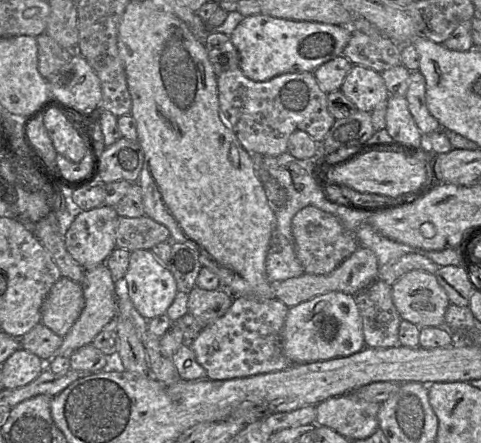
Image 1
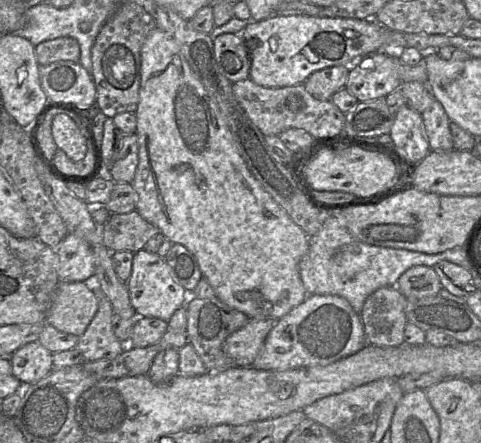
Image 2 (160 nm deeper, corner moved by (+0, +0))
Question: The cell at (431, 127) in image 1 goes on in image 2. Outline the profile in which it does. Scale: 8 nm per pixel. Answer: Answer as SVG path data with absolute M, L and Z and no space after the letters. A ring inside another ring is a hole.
M434 100L421 116L431 151L454 150L450 119L441 103Z

